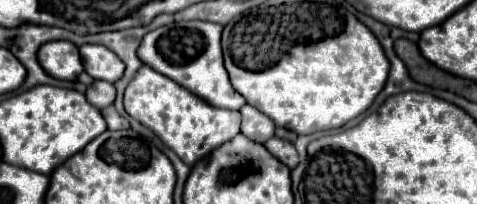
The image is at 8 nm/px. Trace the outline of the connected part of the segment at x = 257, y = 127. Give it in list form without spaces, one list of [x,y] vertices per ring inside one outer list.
[[[244,105],[240,109],[240,113],[242,113],[242,133],[248,139],[256,139],[258,143],[266,143],[266,139],[270,139],[274,135],[276,125],[266,115],[262,115],[256,107]]]

